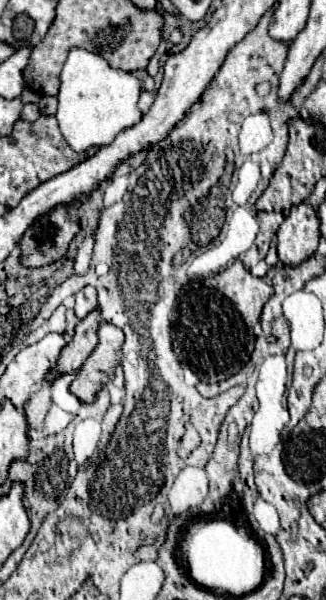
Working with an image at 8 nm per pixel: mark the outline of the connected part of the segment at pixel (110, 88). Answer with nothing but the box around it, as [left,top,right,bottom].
[55,49,143,153]

